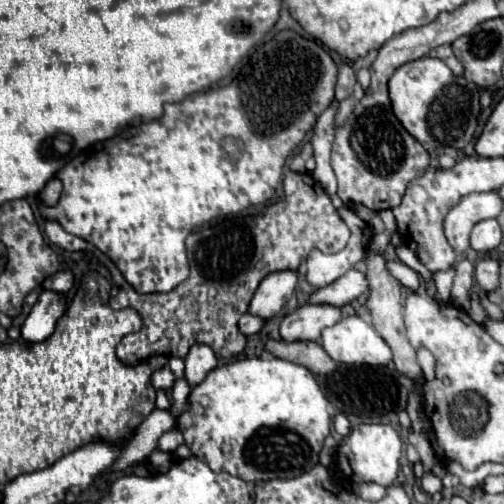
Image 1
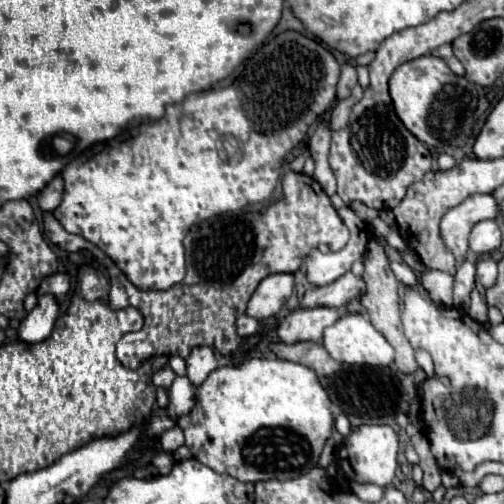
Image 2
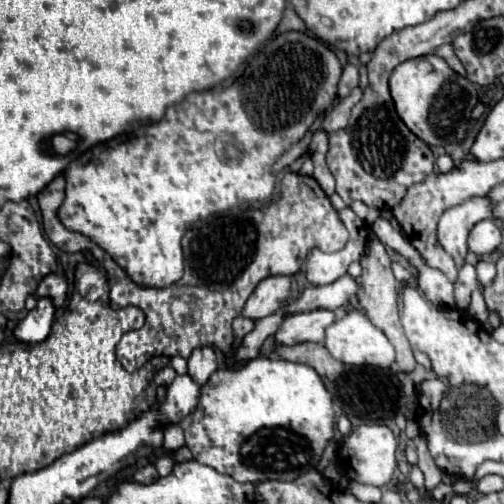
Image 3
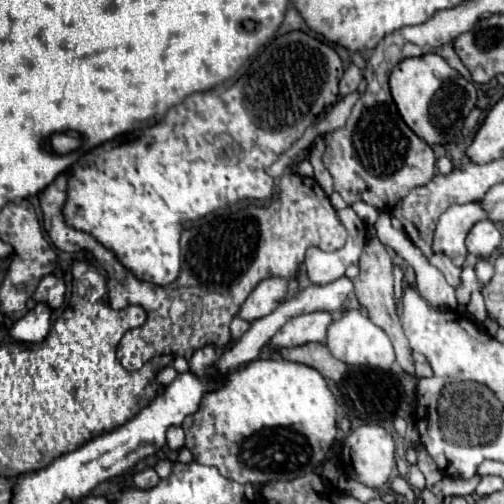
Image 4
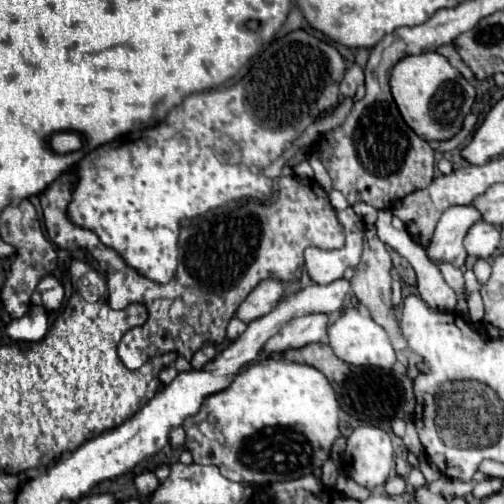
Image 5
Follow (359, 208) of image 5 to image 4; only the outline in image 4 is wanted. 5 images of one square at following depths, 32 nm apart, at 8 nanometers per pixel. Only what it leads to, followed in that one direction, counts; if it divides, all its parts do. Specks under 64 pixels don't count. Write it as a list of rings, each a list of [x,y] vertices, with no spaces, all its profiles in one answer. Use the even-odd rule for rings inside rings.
[[[356,202],[356,204],[352,204],[352,208],[354,208],[354,212],[366,222],[366,224],[374,224],[376,222],[376,218],[378,218],[378,210],[376,208],[372,208],[370,204],[364,204],[364,202]]]

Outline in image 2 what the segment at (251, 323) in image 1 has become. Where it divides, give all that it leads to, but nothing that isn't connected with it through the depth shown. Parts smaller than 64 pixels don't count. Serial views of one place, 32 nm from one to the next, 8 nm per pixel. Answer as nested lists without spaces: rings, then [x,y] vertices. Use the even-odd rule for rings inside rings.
[[[240,316],[240,318],[236,320],[236,332],[238,332],[238,336],[246,338],[246,336],[254,334],[256,330],[258,330],[258,320],[256,320],[256,318],[250,318],[250,316]]]

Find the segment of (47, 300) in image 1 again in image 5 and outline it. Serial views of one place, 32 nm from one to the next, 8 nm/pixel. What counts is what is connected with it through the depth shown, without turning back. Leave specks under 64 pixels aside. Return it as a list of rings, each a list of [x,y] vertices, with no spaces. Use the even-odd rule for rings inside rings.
[[[34,306],[34,308],[30,308],[30,312],[26,316],[8,322],[4,332],[12,340],[24,340],[24,342],[42,340],[48,332],[48,316],[46,316],[44,308]]]

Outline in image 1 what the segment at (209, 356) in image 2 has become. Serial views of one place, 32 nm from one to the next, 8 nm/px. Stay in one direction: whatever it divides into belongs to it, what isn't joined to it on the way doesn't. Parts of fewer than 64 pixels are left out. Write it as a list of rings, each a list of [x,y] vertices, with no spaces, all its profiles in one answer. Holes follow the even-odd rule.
[[[206,344],[192,346],[184,362],[186,362],[186,380],[190,382],[190,386],[198,386],[206,378],[206,374],[218,366],[214,350]]]

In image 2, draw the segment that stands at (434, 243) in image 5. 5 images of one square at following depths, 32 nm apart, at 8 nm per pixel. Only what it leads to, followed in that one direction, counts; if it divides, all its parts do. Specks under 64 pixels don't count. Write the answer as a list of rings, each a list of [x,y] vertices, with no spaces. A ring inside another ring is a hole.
[[[492,194],[468,196],[462,204],[450,208],[440,222],[440,236],[444,246],[454,254],[456,262],[464,262],[468,252],[468,234],[472,226],[486,218],[498,216],[498,204]]]

